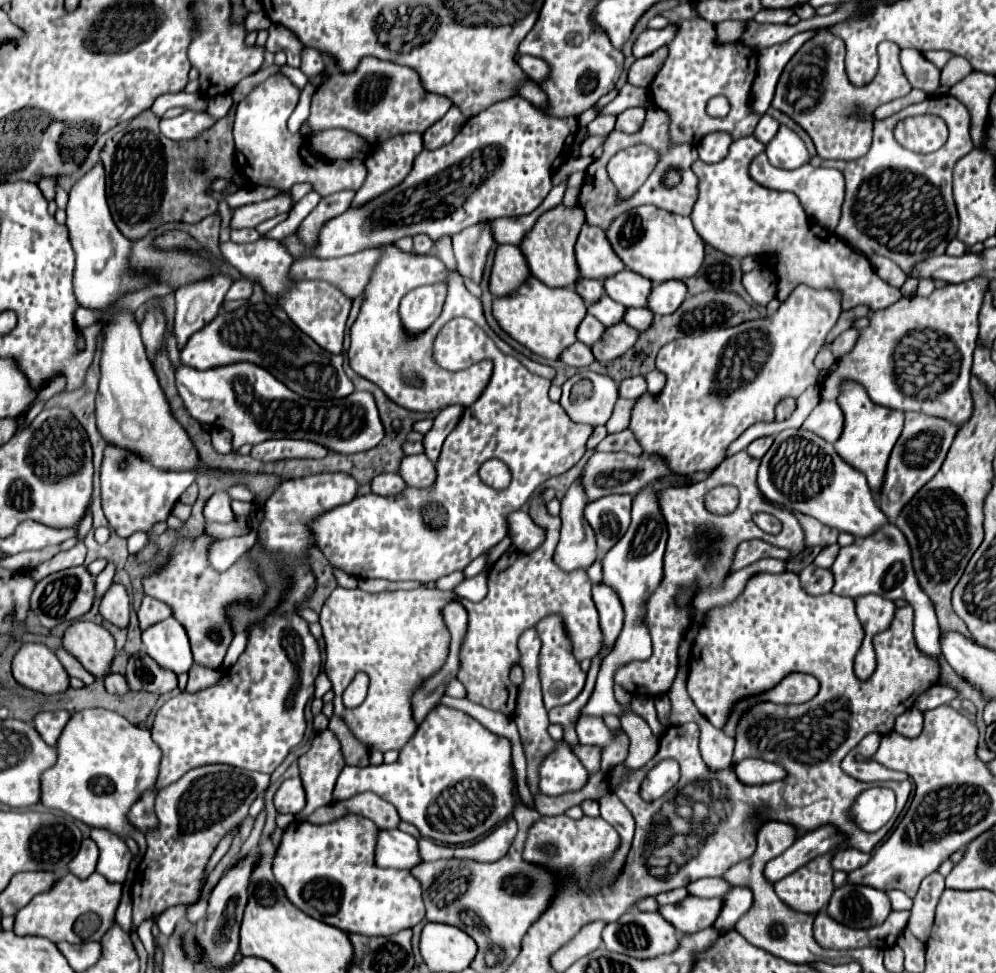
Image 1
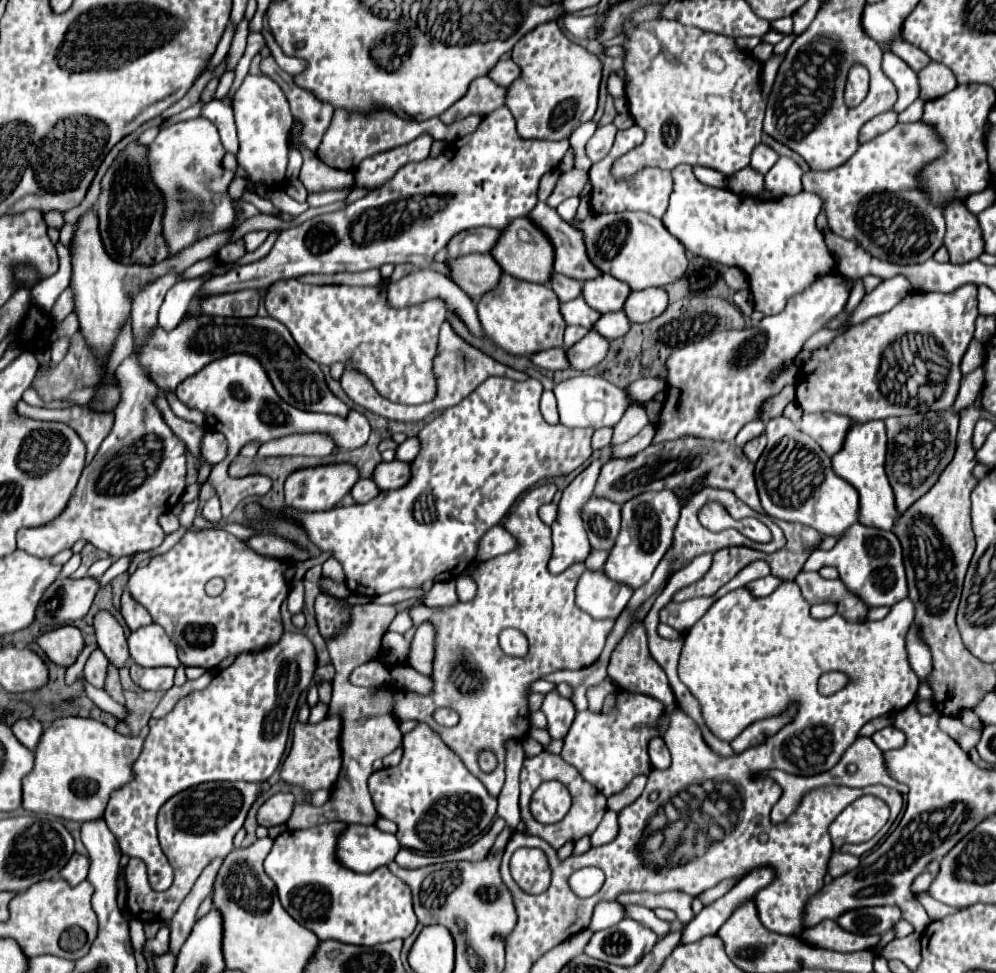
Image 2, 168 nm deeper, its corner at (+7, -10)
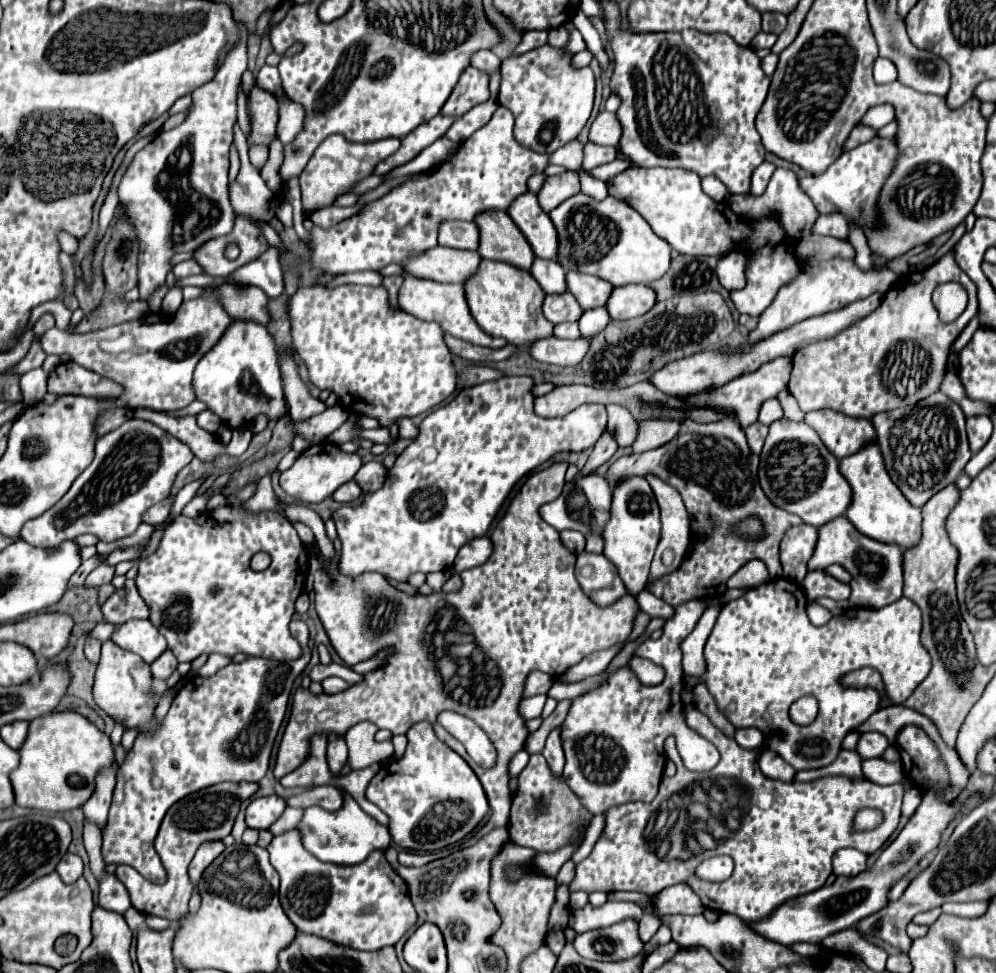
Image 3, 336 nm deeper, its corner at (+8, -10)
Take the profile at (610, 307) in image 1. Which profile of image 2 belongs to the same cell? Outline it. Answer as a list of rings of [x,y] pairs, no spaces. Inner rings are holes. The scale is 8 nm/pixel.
[[[577,298],[577,300],[563,302],[563,304],[561,304],[561,316],[563,316],[563,320],[565,320],[567,324],[583,326],[583,328],[591,330],[593,324],[595,324],[597,318],[599,318],[599,312],[595,312],[593,308],[589,308],[583,298]]]

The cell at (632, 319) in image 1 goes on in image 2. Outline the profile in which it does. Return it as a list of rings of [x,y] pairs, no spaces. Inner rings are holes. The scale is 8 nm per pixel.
[[[623,310],[621,312],[607,312],[607,314],[599,316],[593,330],[597,330],[597,334],[601,334],[607,340],[619,338],[619,336],[625,336],[625,332],[629,330],[629,318],[625,316]]]

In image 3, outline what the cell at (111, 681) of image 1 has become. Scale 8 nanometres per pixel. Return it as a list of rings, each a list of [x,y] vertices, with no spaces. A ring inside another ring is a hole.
[[[86,640],[86,658],[94,664],[98,664],[100,660],[100,642],[98,640]]]

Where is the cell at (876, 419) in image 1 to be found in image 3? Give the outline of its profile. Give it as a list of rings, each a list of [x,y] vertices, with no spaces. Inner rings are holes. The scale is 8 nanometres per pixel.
[[[876,442],[866,444],[856,454],[842,458],[840,474],[848,480],[848,484],[854,490],[852,494],[854,500],[846,516],[862,534],[872,536],[874,540],[880,540],[880,542],[896,542],[902,550],[910,548],[912,544],[918,544],[920,522],[922,522],[920,508],[912,508],[912,504],[908,504],[908,500],[904,500],[902,492],[896,488],[896,484],[892,484]]]

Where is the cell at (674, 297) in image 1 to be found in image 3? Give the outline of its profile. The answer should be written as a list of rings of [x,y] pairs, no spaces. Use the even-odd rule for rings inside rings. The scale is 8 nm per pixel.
[[[630,284],[612,290],[612,300],[608,300],[608,312],[612,320],[630,320],[644,316],[656,304],[656,292],[644,284]]]

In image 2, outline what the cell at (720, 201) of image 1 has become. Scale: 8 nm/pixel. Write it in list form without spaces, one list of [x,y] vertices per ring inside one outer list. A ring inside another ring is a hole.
[[[679,164],[671,170],[673,176],[673,192],[669,198],[669,208],[661,222],[665,228],[685,246],[685,250],[713,260],[721,262],[725,266],[737,266],[747,274],[749,290],[753,294],[753,308],[769,314],[779,314],[787,300],[795,296],[797,292],[803,292],[813,280],[825,276],[831,272],[833,256],[827,250],[823,242],[823,234],[815,226],[815,218],[821,212],[821,198],[811,192],[801,192],[797,196],[787,196],[781,200],[757,200],[739,196],[731,190],[719,190],[701,184],[695,176],[689,164]]]

